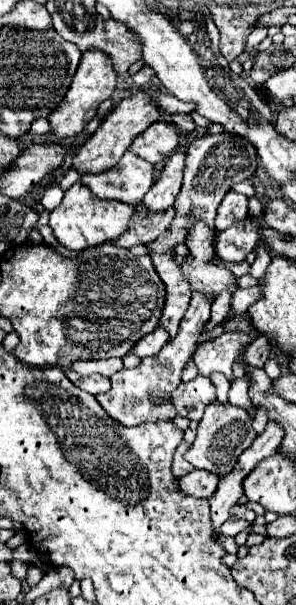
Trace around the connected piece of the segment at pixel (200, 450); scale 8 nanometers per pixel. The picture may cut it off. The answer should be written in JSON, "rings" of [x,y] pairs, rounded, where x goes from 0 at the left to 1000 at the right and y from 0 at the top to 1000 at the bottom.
{"rings":[[[747,663],[713,666],[699,673],[686,693],[672,696],[666,722],[659,722],[639,749],[625,752],[625,759],[639,759],[639,765],[666,775],[733,779],[733,785],[753,788],[760,782],[774,782],[794,772],[807,752],[861,729],[868,716],[848,699],[855,699],[855,689],[841,686],[834,676],[780,669],[774,663],[767,666],[747,666]]]}

